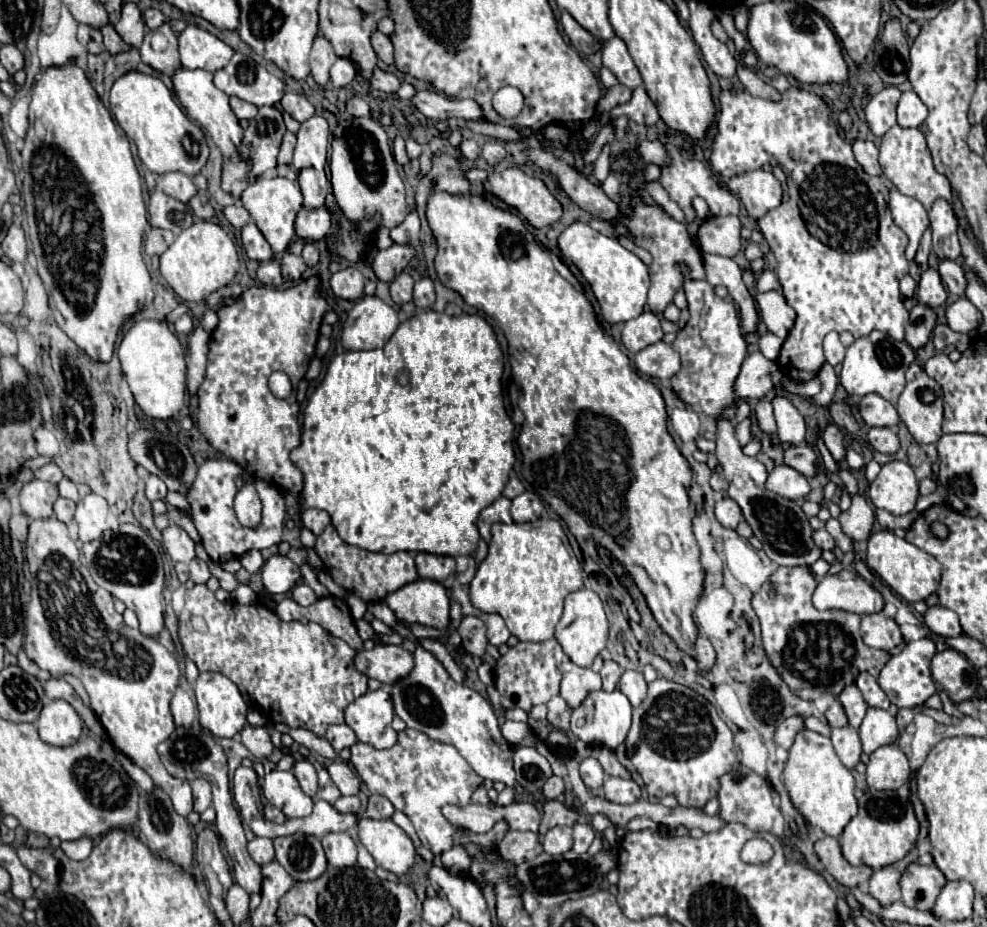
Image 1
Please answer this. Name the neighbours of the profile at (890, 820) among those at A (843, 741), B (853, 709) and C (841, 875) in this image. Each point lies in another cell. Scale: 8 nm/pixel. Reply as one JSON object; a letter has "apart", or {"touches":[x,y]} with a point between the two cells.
{"A":"apart","B":"apart","C":{"touches":[844,856]}}

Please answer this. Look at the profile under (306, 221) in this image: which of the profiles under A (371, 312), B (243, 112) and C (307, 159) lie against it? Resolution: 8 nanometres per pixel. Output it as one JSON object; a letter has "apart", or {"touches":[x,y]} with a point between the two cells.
{"A":"apart","B":"apart","C":"apart"}

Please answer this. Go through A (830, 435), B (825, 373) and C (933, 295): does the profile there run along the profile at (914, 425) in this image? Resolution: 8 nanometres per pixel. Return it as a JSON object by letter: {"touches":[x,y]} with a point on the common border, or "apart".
{"A":"apart","B":"apart","C":"apart"}

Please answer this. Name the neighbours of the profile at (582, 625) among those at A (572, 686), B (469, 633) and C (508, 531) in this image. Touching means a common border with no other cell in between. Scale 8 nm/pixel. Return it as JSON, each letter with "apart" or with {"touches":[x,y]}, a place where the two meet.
{"A":{"touches":[575,663]},"B":"apart","C":{"touches":[563,609]}}

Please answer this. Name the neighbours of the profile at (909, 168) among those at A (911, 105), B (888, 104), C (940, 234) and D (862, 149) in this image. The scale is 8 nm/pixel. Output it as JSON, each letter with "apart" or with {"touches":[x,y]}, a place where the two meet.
{"A":{"touches":[907,127]},"B":{"touches":[886,131]},"C":{"touches":[942,199]},"D":{"touches":[878,160]}}

